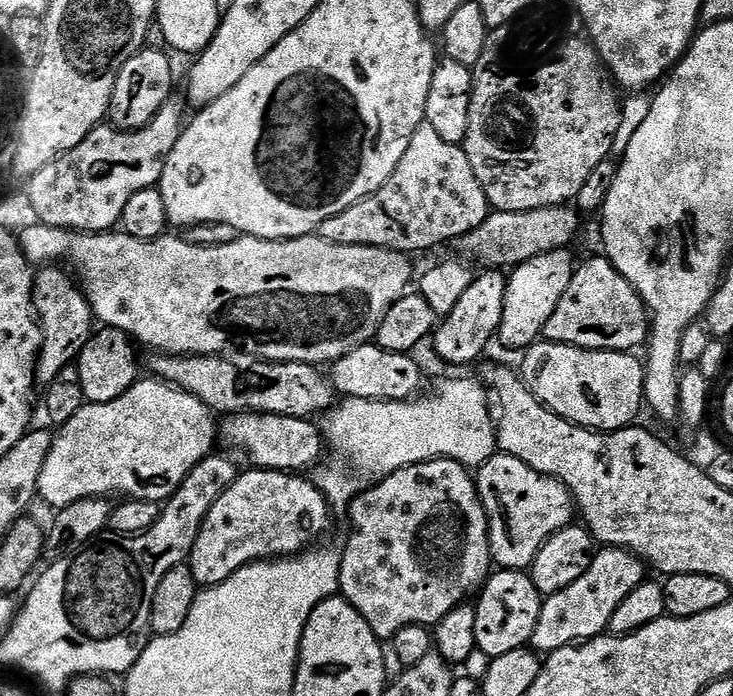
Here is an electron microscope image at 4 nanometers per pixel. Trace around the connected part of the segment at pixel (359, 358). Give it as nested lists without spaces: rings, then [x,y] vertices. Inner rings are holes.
[[[375,342],[363,344],[331,365],[332,386],[341,397],[354,400],[411,400],[421,391],[420,368],[412,358],[381,348]]]

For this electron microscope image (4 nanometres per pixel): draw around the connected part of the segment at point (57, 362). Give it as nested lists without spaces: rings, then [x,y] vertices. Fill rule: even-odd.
[[[60,272],[53,276],[37,275],[32,282],[32,306],[36,309],[40,332],[44,336],[40,355],[36,358],[36,378],[44,386],[58,378],[58,370],[75,361],[94,331],[94,317],[88,297],[84,295],[83,287],[69,276],[63,276]]]

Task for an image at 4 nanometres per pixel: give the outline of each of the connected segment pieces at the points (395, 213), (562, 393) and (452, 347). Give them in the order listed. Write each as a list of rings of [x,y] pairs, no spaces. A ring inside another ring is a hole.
[[[425,122],[418,126],[418,130],[414,130],[414,138],[410,138],[410,146],[406,146],[406,154],[402,154],[402,162],[398,162],[389,180],[342,214],[334,214],[334,218],[322,221],[318,234],[326,242],[342,246],[389,248],[391,252],[413,254],[412,252],[424,252],[427,248],[436,248],[447,240],[459,241],[467,232],[473,232],[478,226],[482,226],[489,211],[490,205],[482,182],[478,182],[474,166],[470,166],[470,158],[466,158],[463,147],[445,142],[434,131],[434,126]]]
[[[537,342],[523,353],[524,361],[518,371],[525,386],[536,395],[554,414],[577,424],[579,428],[590,428],[594,432],[616,432],[627,428],[640,412],[644,399],[645,365],[635,360],[632,352],[602,352],[595,348],[575,348],[573,344]]]
[[[484,270],[477,275],[472,284],[462,294],[458,306],[450,310],[448,316],[439,321],[434,333],[436,352],[448,364],[472,364],[488,348],[488,343],[500,331],[502,318],[502,302],[506,298],[508,285],[505,273],[500,270]]]

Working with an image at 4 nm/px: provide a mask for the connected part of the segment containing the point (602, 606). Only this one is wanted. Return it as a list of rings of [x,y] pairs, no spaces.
[[[601,547],[592,557],[590,570],[586,570],[578,582],[566,586],[566,590],[558,590],[558,594],[547,597],[541,603],[531,647],[537,653],[547,654],[601,635],[607,629],[610,618],[614,618],[614,610],[618,610],[624,599],[645,579],[646,565],[640,557],[625,548]]]

